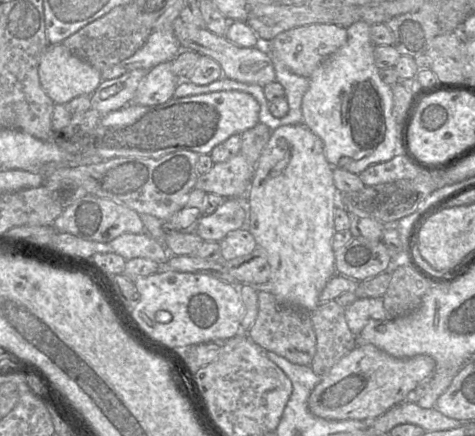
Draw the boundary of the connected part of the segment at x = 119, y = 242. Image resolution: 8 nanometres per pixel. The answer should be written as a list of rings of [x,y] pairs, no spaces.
[[[123,233],[109,242],[110,253],[115,253],[123,257],[126,261],[133,258],[148,258],[158,264],[164,264],[170,256],[167,249],[161,245],[148,233],[132,234]]]

